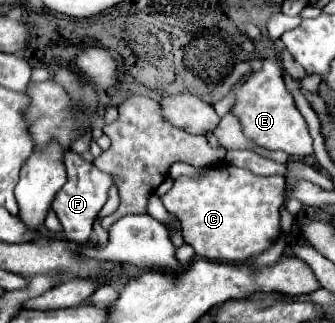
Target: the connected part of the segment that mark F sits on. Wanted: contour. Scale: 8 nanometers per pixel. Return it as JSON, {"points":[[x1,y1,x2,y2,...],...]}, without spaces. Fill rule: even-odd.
{"points":[[66,152,64,158,66,170,68,170,68,182,66,186,54,196,52,210,56,212,60,224,62,224,62,240,72,242,72,244,86,244,90,234,92,234,92,222,102,210,106,198,108,198,108,188,112,186,112,176,106,172,100,172,92,162,84,160,80,154]]}

